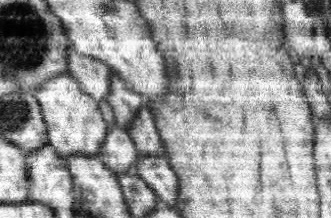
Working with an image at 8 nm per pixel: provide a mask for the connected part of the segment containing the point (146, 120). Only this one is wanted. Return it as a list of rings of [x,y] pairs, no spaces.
[[[143,107],[138,111],[136,118],[126,131],[137,147],[137,154],[140,157],[163,155],[165,149],[156,130],[156,121],[152,112]]]

